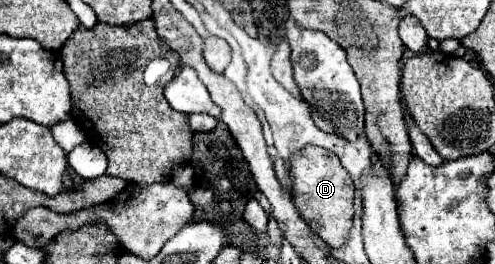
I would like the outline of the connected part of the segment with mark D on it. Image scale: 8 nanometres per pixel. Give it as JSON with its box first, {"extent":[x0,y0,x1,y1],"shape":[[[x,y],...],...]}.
{"extent":[290,145,354,247],"shape":[[[306,145],[290,155],[290,179],[292,179],[292,199],[302,219],[310,225],[310,229],[320,235],[328,245],[340,247],[352,225],[352,199],[354,199],[354,183],[350,175],[340,165],[338,157],[318,145]]]}

